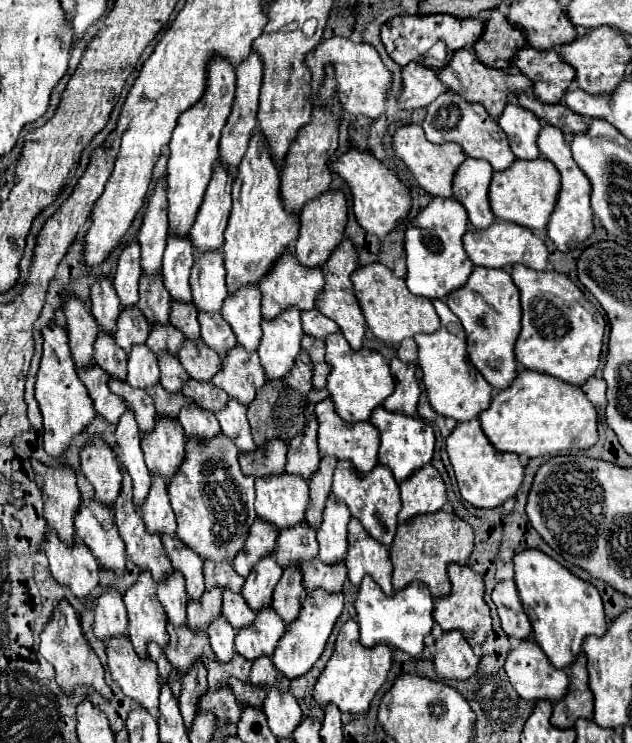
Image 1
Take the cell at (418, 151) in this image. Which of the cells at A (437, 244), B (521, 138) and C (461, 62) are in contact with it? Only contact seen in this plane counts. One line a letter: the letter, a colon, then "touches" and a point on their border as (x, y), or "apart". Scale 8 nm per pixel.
A: touches (441, 196)
B: apart
C: apart

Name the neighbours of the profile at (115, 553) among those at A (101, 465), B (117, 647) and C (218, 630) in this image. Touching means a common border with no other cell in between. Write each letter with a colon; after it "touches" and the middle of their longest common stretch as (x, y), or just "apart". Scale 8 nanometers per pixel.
A: touches (100, 504)
B: apart
C: apart

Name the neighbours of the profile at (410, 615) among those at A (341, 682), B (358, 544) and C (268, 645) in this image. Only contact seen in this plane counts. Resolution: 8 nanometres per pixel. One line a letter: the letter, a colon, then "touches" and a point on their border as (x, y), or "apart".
A: touches (364, 645)
B: touches (375, 583)
C: apart

